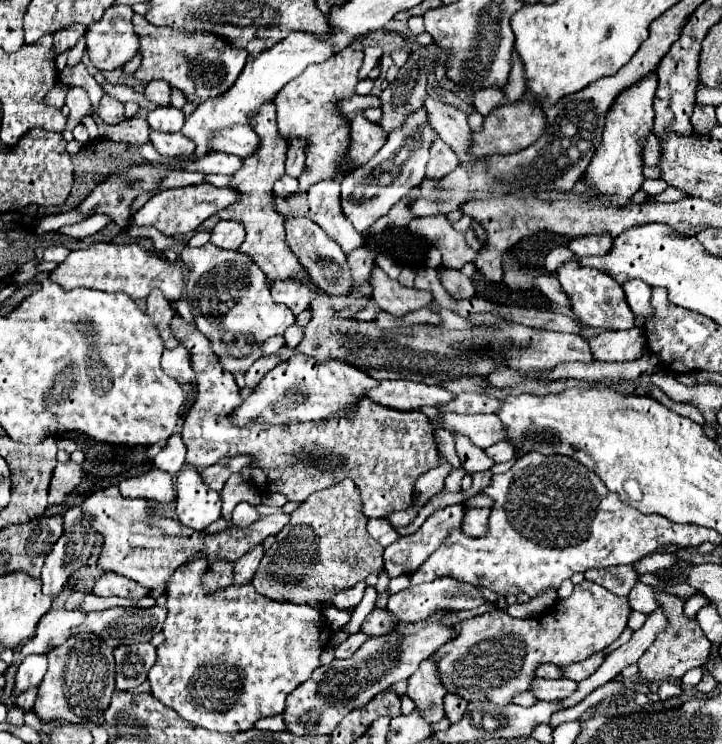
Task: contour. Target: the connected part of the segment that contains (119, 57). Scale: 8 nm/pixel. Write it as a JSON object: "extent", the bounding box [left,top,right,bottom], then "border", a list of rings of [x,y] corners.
{"extent":[87,5,139,71],"border":[[[113,5],[109,11],[105,11],[101,21],[89,25],[87,53],[89,53],[91,63],[99,71],[117,71],[137,53],[139,39],[137,39],[135,31],[133,31],[131,17],[133,17],[133,9],[129,5]]]}

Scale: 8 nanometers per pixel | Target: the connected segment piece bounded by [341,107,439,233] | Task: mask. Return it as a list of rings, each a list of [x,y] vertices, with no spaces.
[[[425,107],[409,113],[405,123],[393,131],[381,151],[365,163],[361,169],[355,169],[341,181],[341,209],[343,215],[353,223],[353,227],[365,233],[377,219],[385,217],[389,209],[409,193],[409,189],[423,181],[425,165],[429,161],[429,149],[439,135],[429,125],[429,115],[425,115]]]

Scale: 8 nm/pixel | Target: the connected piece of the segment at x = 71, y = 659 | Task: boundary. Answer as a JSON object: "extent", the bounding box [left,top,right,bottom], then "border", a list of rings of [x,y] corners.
{"extent":[35,635,115,723],"border":[[[73,635],[61,647],[47,653],[49,669],[41,681],[35,699],[35,713],[43,721],[69,721],[69,723],[97,723],[115,691],[115,661],[113,649],[97,635]]]}

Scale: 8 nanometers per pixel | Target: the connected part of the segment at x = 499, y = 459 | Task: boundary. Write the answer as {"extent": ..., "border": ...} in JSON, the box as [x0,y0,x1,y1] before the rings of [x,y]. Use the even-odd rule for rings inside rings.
{"extent":[485,441,514,463],"border":[[[503,441],[490,446],[485,452],[495,463],[502,463],[513,458],[514,447],[510,443]]]}

